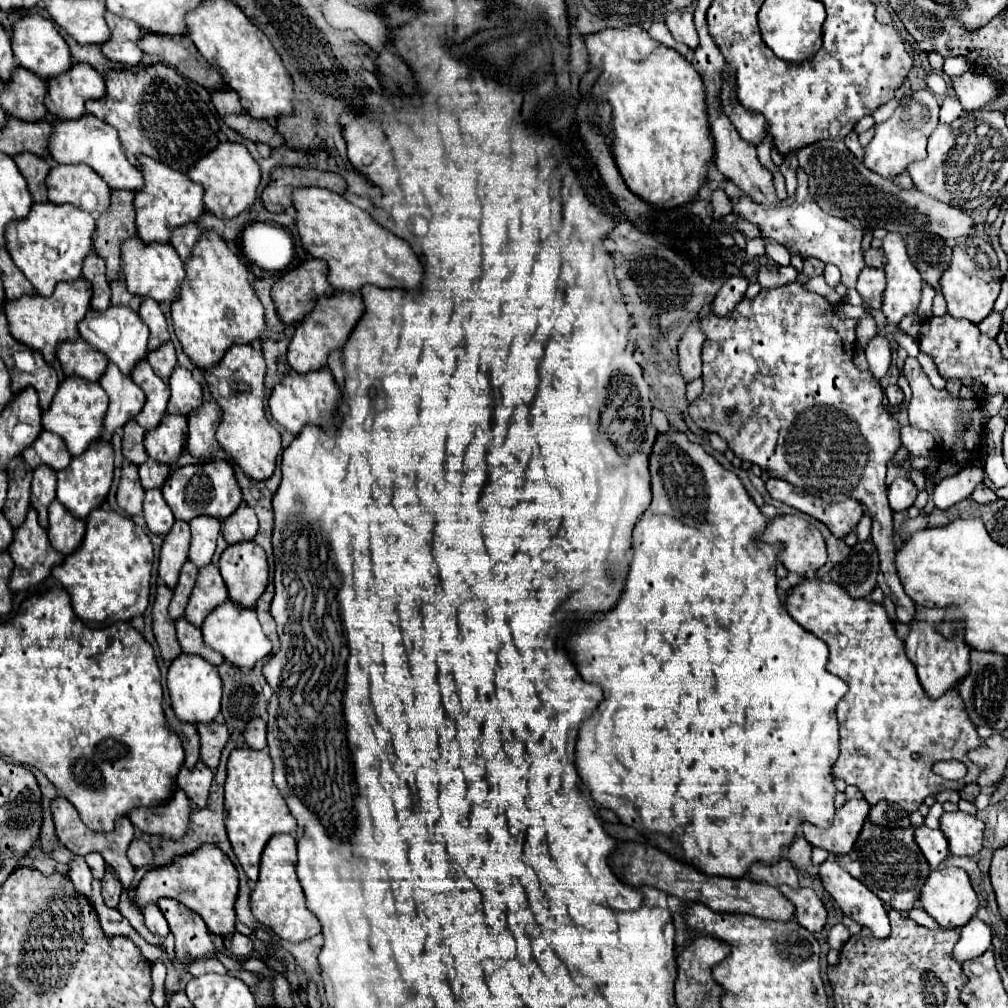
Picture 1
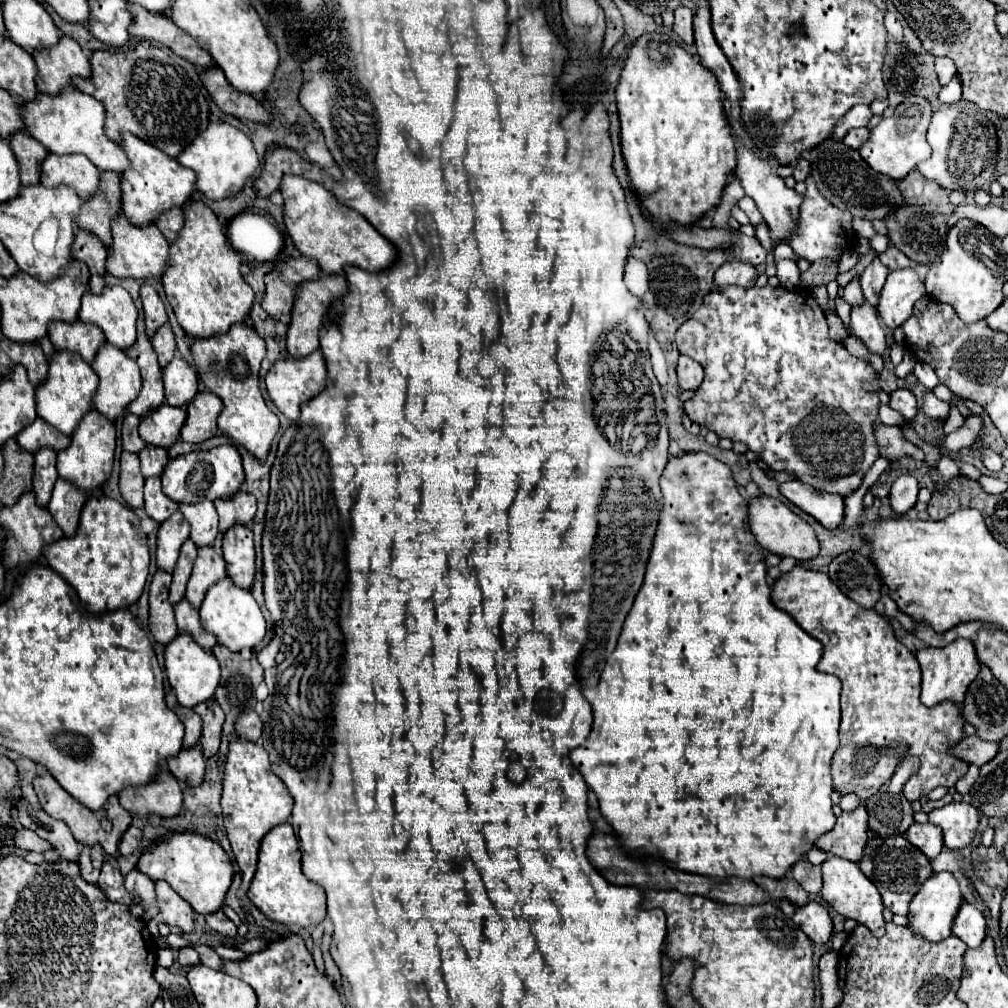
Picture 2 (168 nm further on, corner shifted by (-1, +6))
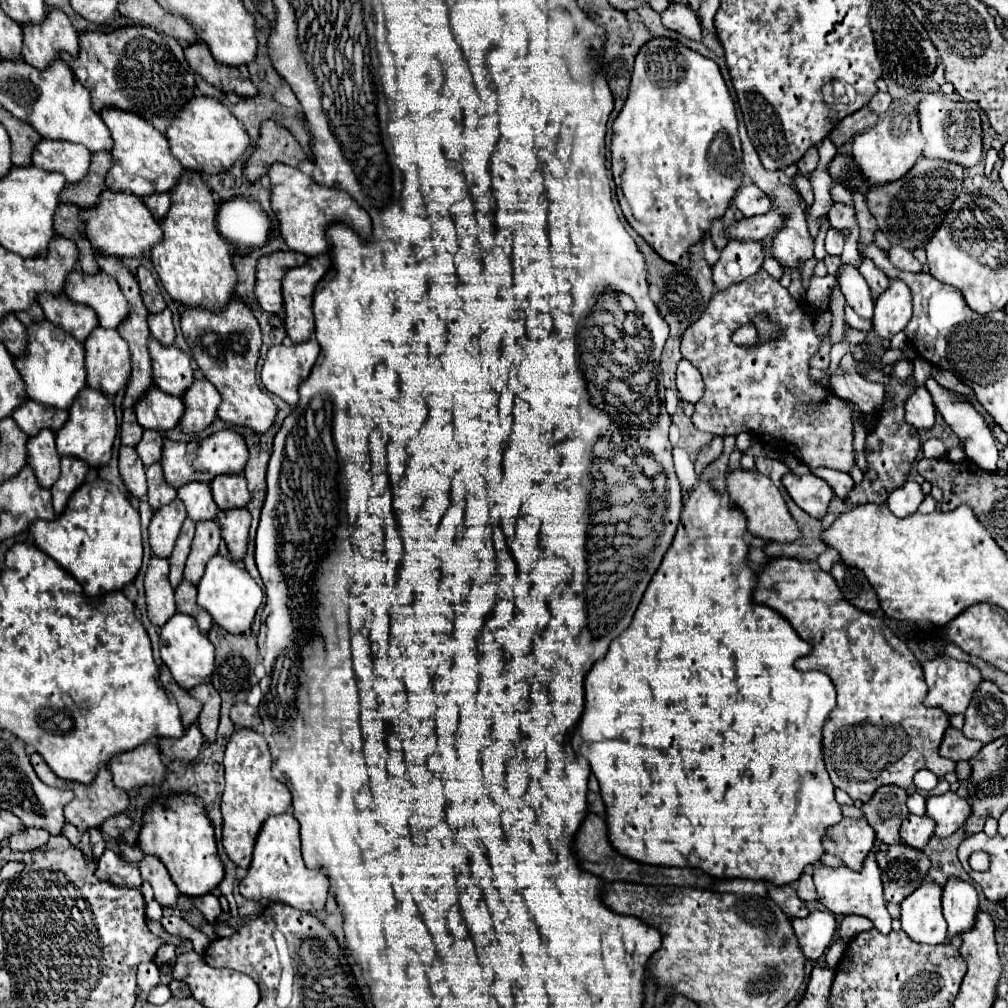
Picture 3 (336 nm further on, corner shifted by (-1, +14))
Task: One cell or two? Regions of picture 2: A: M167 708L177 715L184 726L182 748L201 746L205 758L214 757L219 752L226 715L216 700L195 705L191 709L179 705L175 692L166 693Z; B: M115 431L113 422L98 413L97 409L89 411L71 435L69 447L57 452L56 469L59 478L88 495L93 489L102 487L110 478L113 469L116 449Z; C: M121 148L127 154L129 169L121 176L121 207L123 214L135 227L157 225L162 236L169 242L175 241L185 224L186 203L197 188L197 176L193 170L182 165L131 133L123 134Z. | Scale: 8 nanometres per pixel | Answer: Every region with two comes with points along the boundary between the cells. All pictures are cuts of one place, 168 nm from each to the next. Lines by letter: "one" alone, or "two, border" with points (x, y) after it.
A: two, border (193, 708), (201, 719), (201, 734), (198, 744)
B: one
C: two, border (184, 208), (179, 206), (169, 208), (154, 221), (154, 224)

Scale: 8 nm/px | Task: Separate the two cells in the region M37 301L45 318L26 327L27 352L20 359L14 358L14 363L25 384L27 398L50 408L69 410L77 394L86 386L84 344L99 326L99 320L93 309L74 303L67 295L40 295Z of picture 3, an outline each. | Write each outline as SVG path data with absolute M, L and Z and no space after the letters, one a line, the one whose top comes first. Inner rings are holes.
M40 295L37 300L43 308L44 317L71 333L79 343L85 344L89 334L99 326L97 314L87 305L80 305L70 300L67 295Z
M46 318L26 327L28 348L14 363L25 384L27 398L50 408L69 410L77 394L86 386L85 349L71 333L50 323Z

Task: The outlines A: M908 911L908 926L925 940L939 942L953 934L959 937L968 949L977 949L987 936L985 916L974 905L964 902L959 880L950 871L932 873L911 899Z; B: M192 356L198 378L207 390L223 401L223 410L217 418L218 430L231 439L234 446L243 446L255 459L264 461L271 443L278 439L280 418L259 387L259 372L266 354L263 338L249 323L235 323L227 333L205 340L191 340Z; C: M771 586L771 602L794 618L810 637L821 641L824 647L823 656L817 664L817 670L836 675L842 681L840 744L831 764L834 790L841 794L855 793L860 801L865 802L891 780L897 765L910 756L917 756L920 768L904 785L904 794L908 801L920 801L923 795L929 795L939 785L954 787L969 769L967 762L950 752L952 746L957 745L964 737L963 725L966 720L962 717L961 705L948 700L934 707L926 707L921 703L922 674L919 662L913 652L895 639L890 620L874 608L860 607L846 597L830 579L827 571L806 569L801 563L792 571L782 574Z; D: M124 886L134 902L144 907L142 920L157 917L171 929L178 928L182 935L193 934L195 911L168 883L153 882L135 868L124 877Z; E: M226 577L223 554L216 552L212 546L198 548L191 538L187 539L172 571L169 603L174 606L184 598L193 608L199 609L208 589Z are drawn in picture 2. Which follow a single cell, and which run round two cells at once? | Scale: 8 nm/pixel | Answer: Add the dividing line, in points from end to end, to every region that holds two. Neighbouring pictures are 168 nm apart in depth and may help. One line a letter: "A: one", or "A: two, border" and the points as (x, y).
A: two, border (963, 901), (952, 920), (952, 933)
B: one
C: one
D: two, border (155, 882), (155, 898), (159, 911), (157, 917)
E: two, border (198, 548), (190, 576), (186, 583), (184, 597)

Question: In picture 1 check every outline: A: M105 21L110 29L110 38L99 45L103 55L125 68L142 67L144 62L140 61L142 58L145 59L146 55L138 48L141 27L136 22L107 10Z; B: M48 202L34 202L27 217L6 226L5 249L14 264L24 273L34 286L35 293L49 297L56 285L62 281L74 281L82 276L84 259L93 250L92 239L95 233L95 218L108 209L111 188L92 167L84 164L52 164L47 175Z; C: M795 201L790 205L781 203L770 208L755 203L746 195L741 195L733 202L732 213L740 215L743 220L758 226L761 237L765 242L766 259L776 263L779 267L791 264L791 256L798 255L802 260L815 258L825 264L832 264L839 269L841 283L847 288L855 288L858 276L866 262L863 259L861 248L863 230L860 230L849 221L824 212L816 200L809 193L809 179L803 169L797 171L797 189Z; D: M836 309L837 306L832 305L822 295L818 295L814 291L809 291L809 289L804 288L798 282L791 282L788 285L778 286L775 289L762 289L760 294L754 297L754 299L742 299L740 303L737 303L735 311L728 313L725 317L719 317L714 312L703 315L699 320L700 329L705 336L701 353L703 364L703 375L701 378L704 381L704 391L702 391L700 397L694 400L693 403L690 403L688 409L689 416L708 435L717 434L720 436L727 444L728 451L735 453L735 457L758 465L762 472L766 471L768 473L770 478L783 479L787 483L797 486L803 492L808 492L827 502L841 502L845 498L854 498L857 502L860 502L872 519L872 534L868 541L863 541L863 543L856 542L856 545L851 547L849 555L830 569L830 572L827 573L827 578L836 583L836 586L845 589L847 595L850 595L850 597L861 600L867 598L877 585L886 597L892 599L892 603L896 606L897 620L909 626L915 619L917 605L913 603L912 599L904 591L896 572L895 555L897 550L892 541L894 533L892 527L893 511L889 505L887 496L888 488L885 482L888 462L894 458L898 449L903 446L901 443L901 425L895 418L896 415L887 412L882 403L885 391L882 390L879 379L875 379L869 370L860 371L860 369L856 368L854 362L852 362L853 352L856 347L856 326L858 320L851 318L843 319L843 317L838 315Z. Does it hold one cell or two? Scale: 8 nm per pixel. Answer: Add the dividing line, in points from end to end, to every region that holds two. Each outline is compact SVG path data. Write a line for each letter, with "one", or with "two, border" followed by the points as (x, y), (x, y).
A: one
B: two, border (49, 199), (54, 203), (67, 202), (87, 210), (95, 217)
C: two, border (764, 239), (768, 238), (771, 241), (778, 242), (788, 251), (790, 256)
D: two, border (869, 540), (874, 545), (878, 560), (876, 584)

